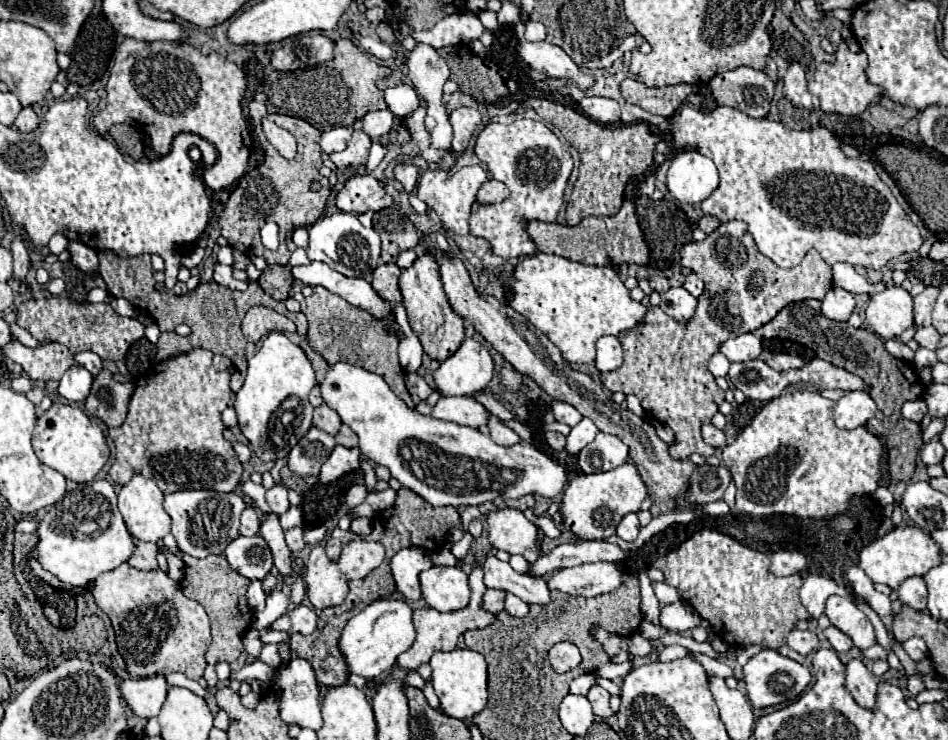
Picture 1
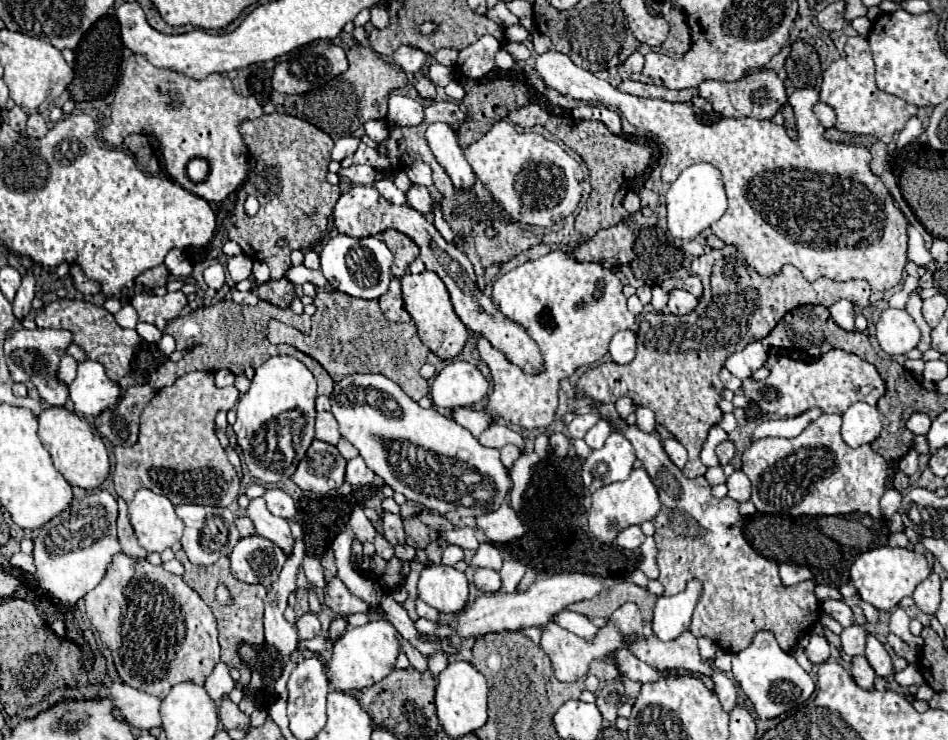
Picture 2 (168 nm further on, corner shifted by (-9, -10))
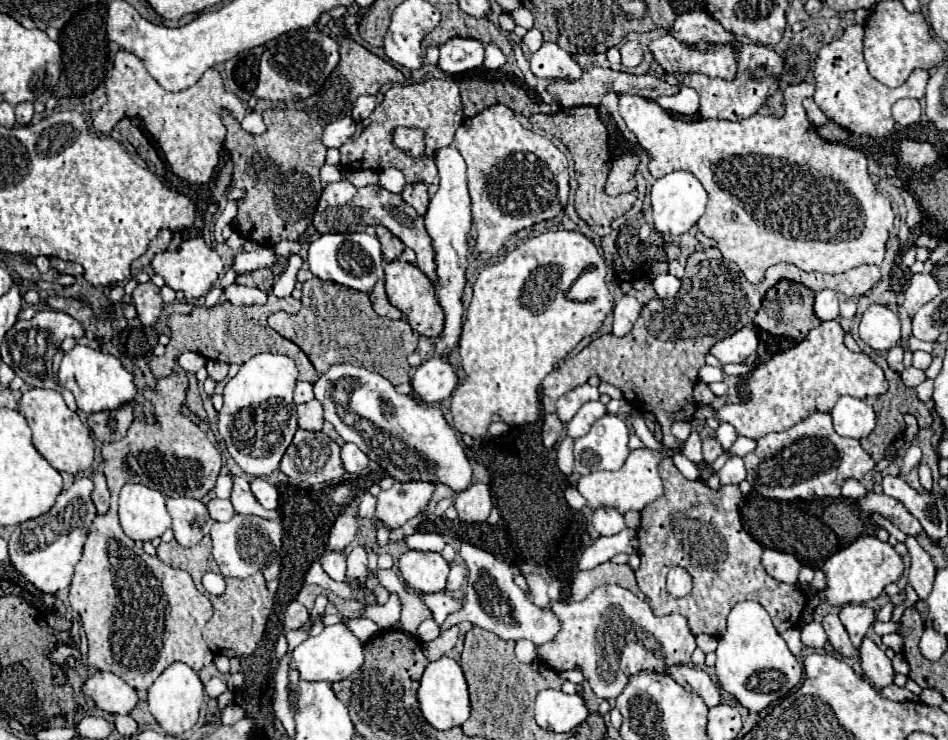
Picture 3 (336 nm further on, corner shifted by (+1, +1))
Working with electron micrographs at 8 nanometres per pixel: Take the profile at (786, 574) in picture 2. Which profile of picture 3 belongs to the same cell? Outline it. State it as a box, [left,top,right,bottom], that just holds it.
[763,549,801,583]

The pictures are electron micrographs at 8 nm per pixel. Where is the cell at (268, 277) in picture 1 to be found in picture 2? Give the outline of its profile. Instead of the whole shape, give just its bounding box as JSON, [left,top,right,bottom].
[253,278,295,308]

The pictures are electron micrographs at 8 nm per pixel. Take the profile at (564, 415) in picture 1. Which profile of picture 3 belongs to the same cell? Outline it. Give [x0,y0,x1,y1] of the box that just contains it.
[557,383,599,423]

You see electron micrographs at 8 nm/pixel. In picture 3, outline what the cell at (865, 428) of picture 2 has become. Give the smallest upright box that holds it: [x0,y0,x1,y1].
[831,397,875,439]

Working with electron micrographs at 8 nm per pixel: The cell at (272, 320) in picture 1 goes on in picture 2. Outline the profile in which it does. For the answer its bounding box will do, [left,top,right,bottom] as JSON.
[267,288,429,402]

